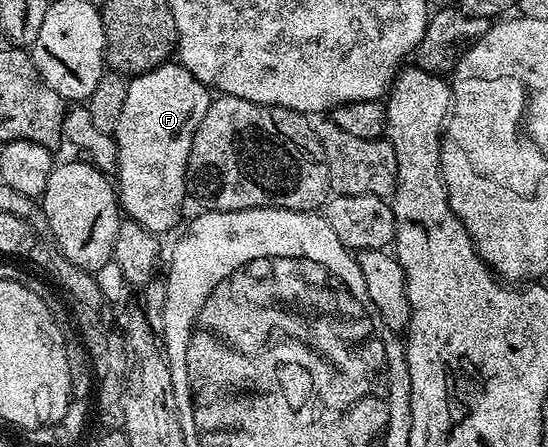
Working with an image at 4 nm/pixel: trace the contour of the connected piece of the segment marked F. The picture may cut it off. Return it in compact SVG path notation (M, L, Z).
M178 62L162 64L159 68L133 77L128 83L128 98L124 98L124 111L120 113L120 122L112 133L114 141L118 143L116 191L121 211L151 234L163 234L162 232L169 228L176 227L182 216L182 203L188 200L188 154L192 150L192 138L200 126L200 118L204 118L211 99L207 85L201 84Z

